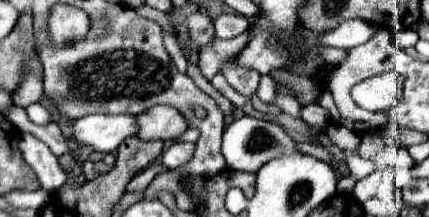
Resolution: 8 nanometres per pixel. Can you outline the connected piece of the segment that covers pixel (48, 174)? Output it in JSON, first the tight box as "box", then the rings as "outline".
{"box":[20,133,66,191],"outline":[[[24,133],[20,141],[20,151],[46,191],[56,191],[66,183],[66,173],[62,171],[58,157],[52,155],[48,145],[44,145],[40,139]]]}

